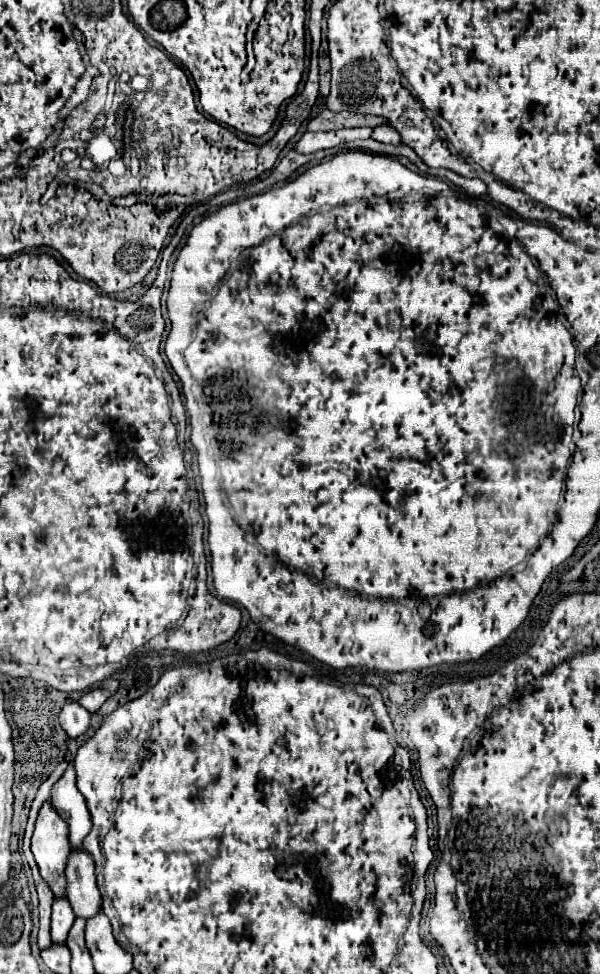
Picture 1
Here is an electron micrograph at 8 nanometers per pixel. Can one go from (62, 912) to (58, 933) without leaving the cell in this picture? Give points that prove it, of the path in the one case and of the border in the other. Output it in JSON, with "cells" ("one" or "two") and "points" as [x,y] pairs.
{"cells":"one","points":[[66,922]]}

